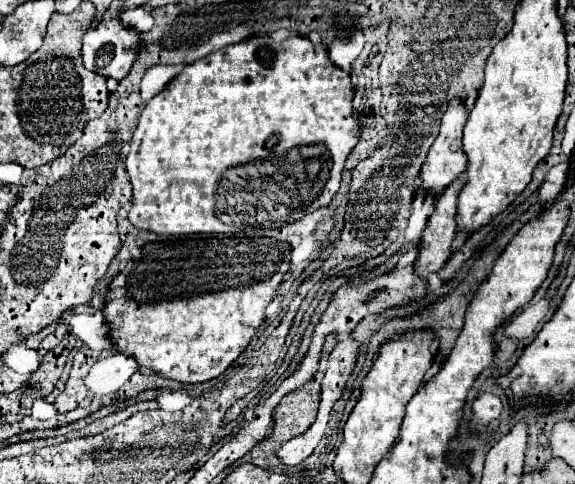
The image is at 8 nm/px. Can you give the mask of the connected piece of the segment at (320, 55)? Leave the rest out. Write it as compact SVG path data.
M269 35L249 37L241 43L227 45L219 51L209 53L203 59L197 59L191 65L185 65L183 71L167 83L159 95L155 95L145 109L141 111L137 129L131 139L131 151L127 155L127 173L133 183L133 207L129 211L129 221L137 229L153 233L185 237L190 234L233 235L239 231L257 231L257 229L275 229L293 221L299 221L307 213L329 205L341 183L341 171L351 149L359 143L361 123L353 111L353 85L349 75L331 63L327 49L321 43L311 43L305 37L289 37L281 43L273 41Z

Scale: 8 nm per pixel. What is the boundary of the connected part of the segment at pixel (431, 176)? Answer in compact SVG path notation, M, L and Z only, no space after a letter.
M457 99L457 101L451 101L447 105L447 111L443 115L443 121L441 121L441 131L435 139L435 143L431 145L429 153L427 153L427 159L421 167L421 181L419 181L419 189L423 193L431 193L433 197L439 197L449 183L453 183L467 167L467 157L461 149L461 135L463 135L463 125L467 121L467 111L465 111L465 105Z

